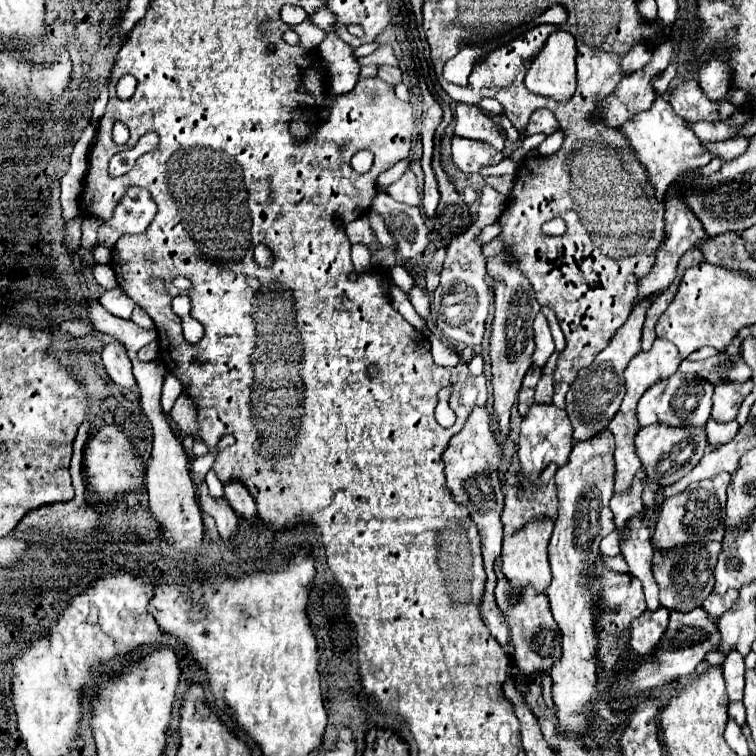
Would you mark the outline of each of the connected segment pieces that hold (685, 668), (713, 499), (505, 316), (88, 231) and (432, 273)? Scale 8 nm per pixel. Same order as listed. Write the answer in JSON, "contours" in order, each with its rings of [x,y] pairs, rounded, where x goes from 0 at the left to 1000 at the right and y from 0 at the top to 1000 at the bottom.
{"contours":[[[[929,802],[913,810],[889,810],[884,833],[870,852],[873,857],[868,857],[868,862],[860,870],[841,876],[836,894],[823,899],[823,907],[817,910],[817,915],[833,915],[833,918],[854,915],[854,913],[876,907],[878,902],[913,894],[934,873],[937,862],[944,862],[952,857],[952,849],[955,844],[952,844],[950,828],[942,823],[942,817],[937,815],[937,810],[931,810]]],[[[955,624],[939,635],[913,640],[902,653],[894,653],[876,664],[868,704],[865,704],[865,725],[881,730],[884,725],[894,725],[899,720],[934,720],[942,714],[955,714],[958,696],[958,672],[960,672],[960,643],[966,638],[966,627]]],[[[656,339],[646,344],[646,362],[656,368],[653,376],[653,399],[656,399],[656,418],[651,426],[651,444],[648,444],[648,481],[651,481],[651,521],[653,521],[653,550],[659,553],[664,574],[672,574],[675,558],[675,540],[683,532],[685,516],[690,511],[693,495],[704,484],[704,466],[706,466],[706,439],[704,426],[714,413],[714,402],[704,386],[698,370],[683,360],[683,354],[669,349],[667,339]]],[[[111,286],[108,288],[107,327],[111,329],[124,328],[130,321],[130,299],[135,291],[127,291],[124,286]]],[[[586,325],[577,331],[574,341],[563,356],[563,384],[566,384],[566,389],[571,389],[577,384],[577,378],[582,376],[582,360],[585,360],[587,341],[590,341],[590,328]]]]}

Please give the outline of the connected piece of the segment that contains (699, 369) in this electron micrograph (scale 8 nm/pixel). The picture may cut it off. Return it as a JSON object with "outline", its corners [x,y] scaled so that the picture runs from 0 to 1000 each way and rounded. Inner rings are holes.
{"outline":[[[952,466],[942,474],[926,476],[926,479],[913,479],[902,476],[897,484],[897,492],[905,495],[921,495],[926,500],[937,500],[942,508],[950,508],[952,503],[966,503],[966,505],[984,505],[992,500],[992,487],[981,476],[981,471],[966,471],[960,466]]]}

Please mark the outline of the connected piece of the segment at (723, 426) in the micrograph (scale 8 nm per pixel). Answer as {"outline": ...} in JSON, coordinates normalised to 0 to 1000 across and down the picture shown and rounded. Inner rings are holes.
{"outline":[[[942,552],[934,560],[934,574],[937,574],[937,590],[950,593],[960,585],[966,585],[976,571],[976,558],[950,560]]]}

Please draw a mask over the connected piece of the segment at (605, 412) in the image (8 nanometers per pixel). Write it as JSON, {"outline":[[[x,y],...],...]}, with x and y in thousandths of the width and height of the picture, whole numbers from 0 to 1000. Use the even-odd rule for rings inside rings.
{"outline":[[[852,397],[852,402],[839,402],[831,423],[817,434],[807,455],[786,474],[786,479],[778,487],[767,489],[762,503],[754,508],[754,516],[749,521],[749,545],[759,566],[759,582],[767,585],[791,574],[796,566],[804,563],[804,558],[812,553],[815,542],[820,540],[820,532],[828,521],[825,487],[847,466],[849,429],[852,429],[852,418],[860,402],[862,397]]]}

